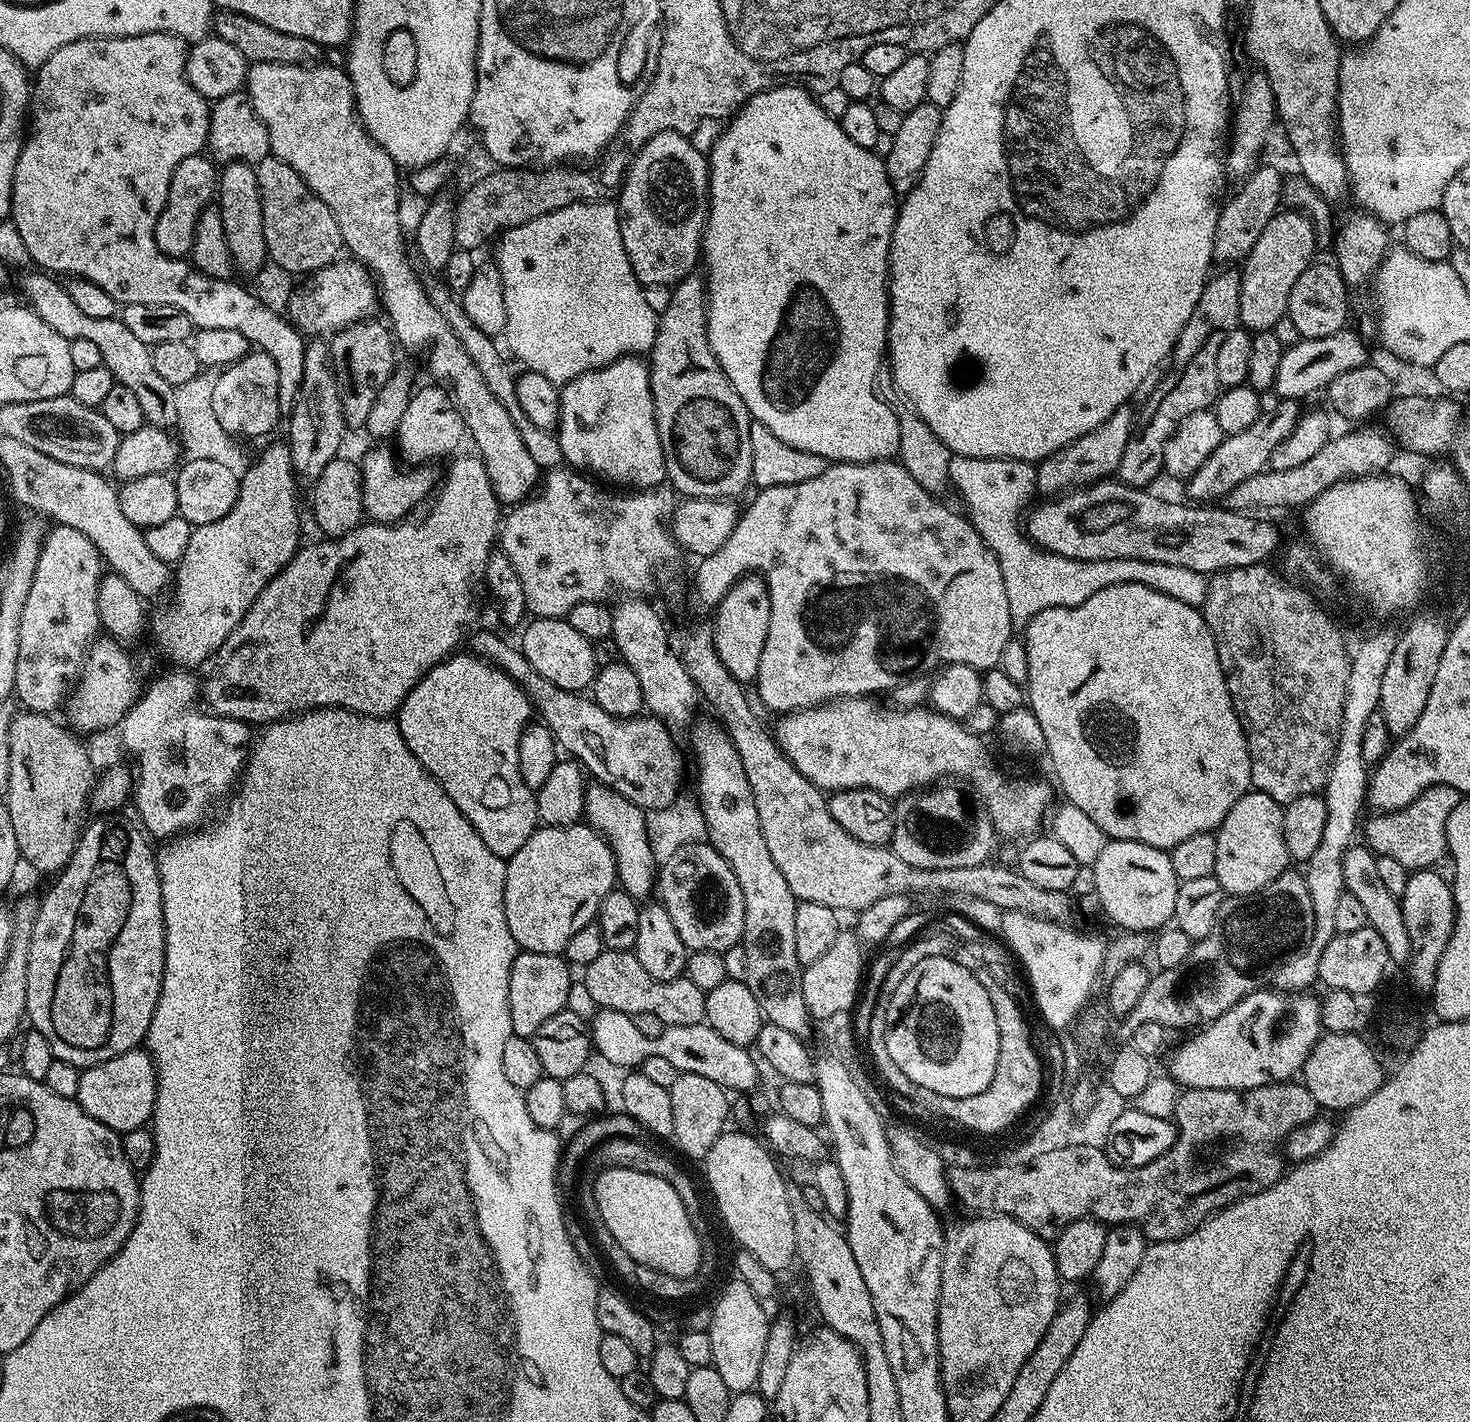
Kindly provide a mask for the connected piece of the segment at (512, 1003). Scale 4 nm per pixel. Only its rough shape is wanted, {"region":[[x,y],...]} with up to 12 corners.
{"region":[[517,951],[512,1035],[530,1038],[569,1007],[563,955]]}

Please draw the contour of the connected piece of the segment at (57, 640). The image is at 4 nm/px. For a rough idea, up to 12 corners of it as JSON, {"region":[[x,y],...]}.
{"region":[[56,524],[19,626],[14,696],[65,703],[101,635],[106,565]]}

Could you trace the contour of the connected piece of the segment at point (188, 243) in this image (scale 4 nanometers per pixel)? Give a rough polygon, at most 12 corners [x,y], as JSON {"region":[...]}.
{"region":[[207,155],[178,162],[154,230],[158,250],[187,257],[213,203]]}

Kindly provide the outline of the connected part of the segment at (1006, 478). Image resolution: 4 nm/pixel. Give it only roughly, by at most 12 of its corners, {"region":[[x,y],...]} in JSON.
{"region":[[953,455],[951,487],[998,558],[1013,625],[1119,584],[1191,608],[1209,577],[1036,547],[1022,513],[1036,464]]}

